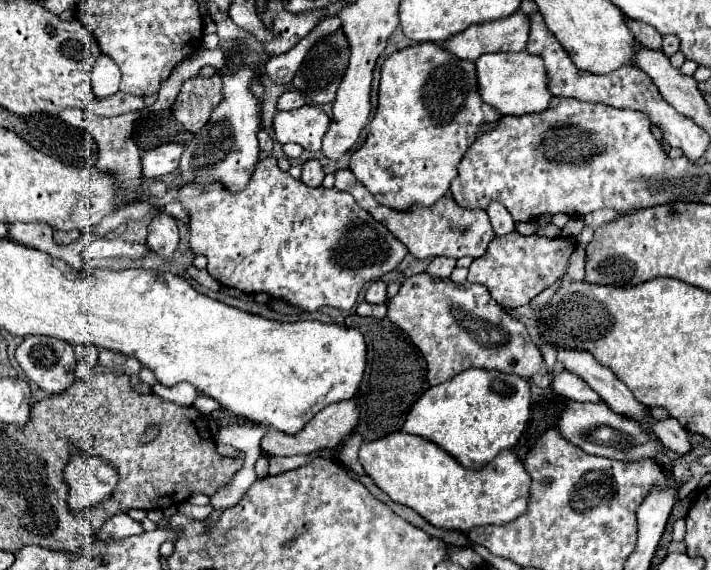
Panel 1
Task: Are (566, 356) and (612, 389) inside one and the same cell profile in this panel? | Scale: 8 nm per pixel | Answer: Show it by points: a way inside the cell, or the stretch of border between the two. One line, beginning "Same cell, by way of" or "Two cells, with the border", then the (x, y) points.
Same cell, by way of (595, 382)

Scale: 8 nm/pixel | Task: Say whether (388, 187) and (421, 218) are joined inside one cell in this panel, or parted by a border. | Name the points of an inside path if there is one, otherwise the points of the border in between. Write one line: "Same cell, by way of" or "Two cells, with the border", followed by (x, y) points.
Two cells, with the border (369, 191), (372, 192), (375, 200), (380, 202), (380, 205), (385, 205), (399, 212), (408, 212), (419, 206), (428, 208), (435, 204)

